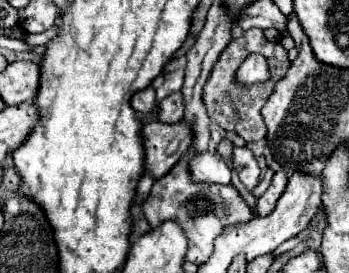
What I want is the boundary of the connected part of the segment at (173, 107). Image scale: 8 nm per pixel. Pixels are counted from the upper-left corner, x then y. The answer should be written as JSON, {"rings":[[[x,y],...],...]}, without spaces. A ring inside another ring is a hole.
{"rings":[[[170,93],[164,101],[160,101],[158,119],[164,123],[178,123],[184,117],[184,101],[182,93]]]}

